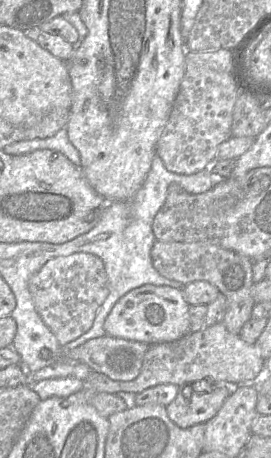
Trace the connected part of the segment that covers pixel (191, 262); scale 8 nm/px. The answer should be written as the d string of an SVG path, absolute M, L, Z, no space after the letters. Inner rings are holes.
M156 240L151 249L151 259L154 268L165 278L183 285L195 281L207 281L216 286L227 300L227 308L222 322L230 333L239 335L244 324L251 319L255 304L251 294L254 284L254 261L248 257L204 242L186 243Z

